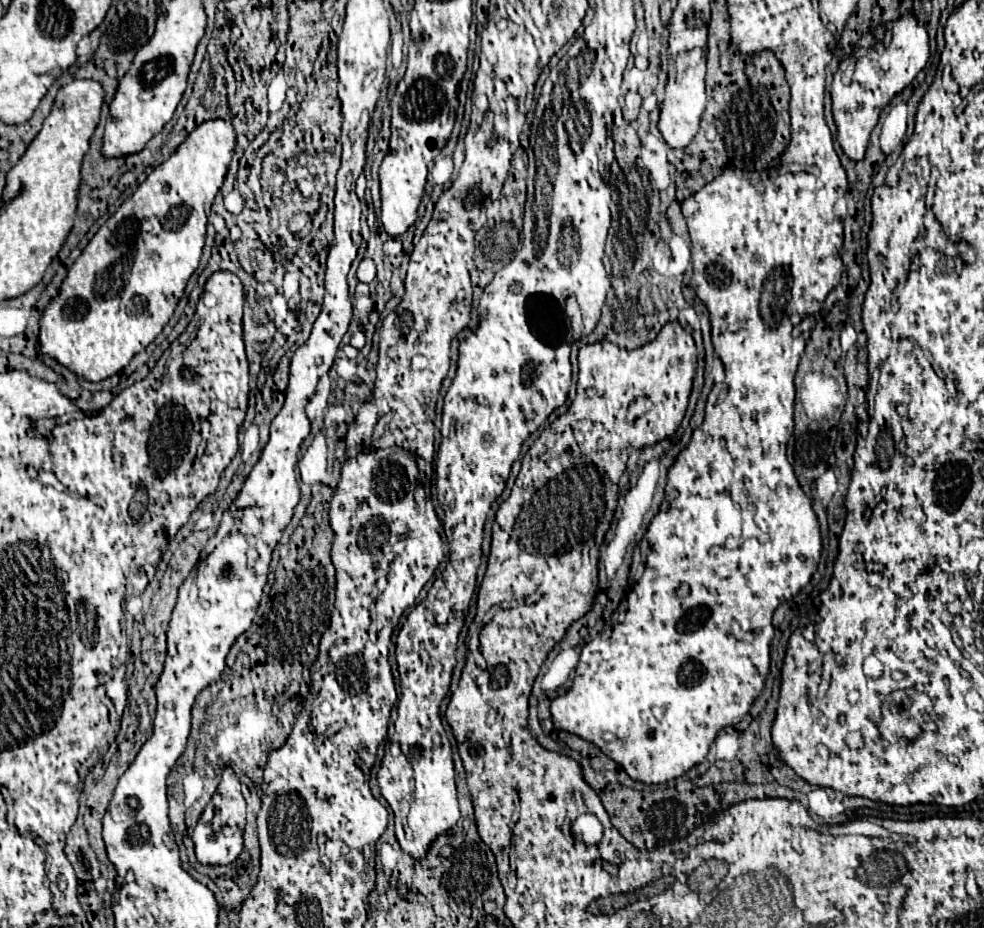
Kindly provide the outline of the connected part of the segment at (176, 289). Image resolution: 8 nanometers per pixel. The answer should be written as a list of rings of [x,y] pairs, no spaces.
[[[208,120],[190,132],[166,162],[150,172],[136,192],[122,202],[104,226],[100,226],[82,254],[68,268],[58,294],[42,310],[38,352],[56,358],[58,364],[88,382],[100,382],[118,374],[134,354],[154,342],[174,314],[188,278],[198,268],[206,236],[206,216],[224,182],[234,146],[236,136],[232,124],[226,120]]]

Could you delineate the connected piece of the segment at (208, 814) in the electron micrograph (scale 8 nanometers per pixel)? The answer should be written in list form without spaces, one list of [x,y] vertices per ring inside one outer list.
[[[228,766],[222,772],[222,780],[218,784],[218,790],[214,792],[212,800],[204,808],[200,820],[194,828],[194,834],[192,834],[198,862],[212,864],[212,866],[234,862],[238,858],[238,854],[242,852],[244,824],[246,824],[246,802],[244,802],[244,796],[240,792],[240,780],[236,778],[234,770]]]

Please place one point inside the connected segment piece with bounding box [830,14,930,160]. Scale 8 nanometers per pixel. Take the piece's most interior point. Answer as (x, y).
(855, 107)

